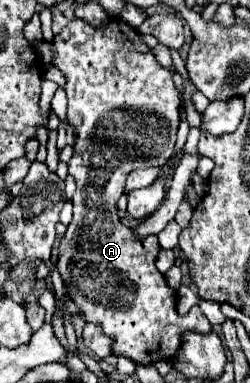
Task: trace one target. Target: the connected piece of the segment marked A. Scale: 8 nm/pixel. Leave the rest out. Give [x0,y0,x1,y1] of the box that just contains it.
[36,16,210,364]

